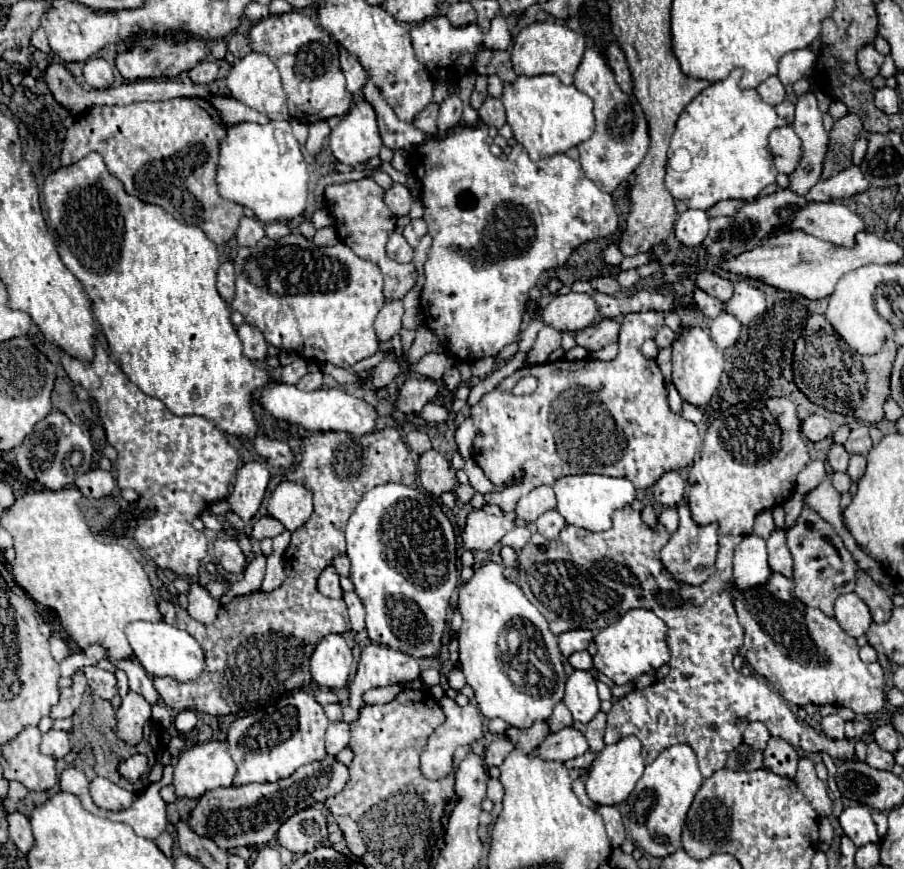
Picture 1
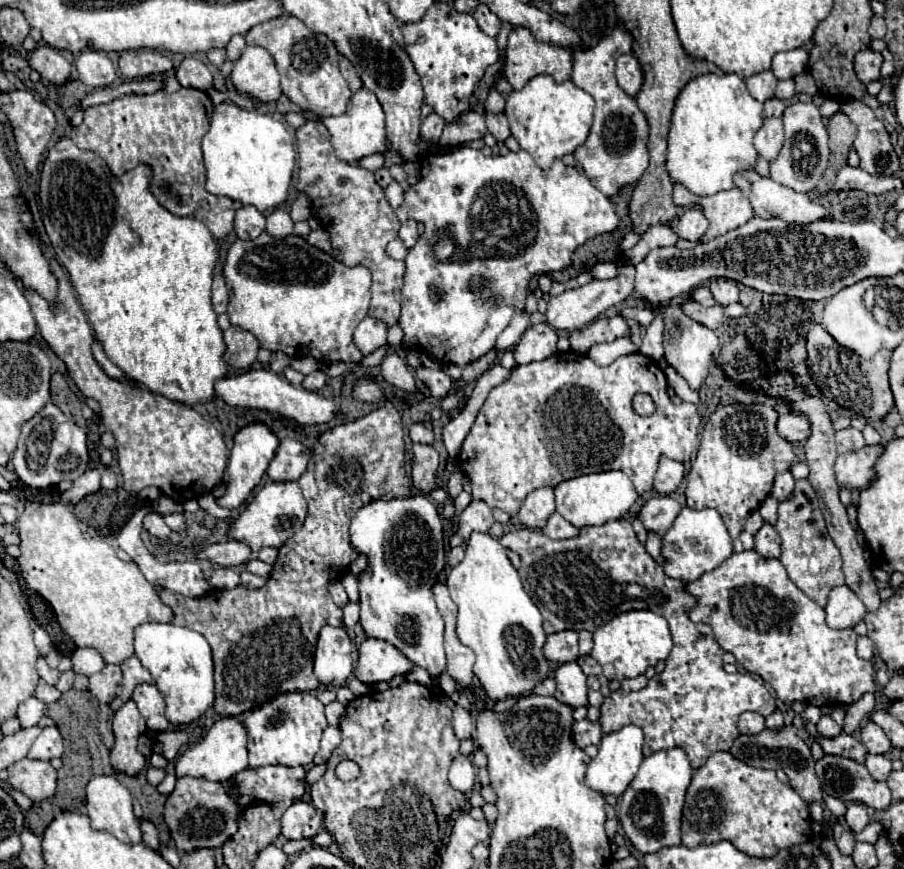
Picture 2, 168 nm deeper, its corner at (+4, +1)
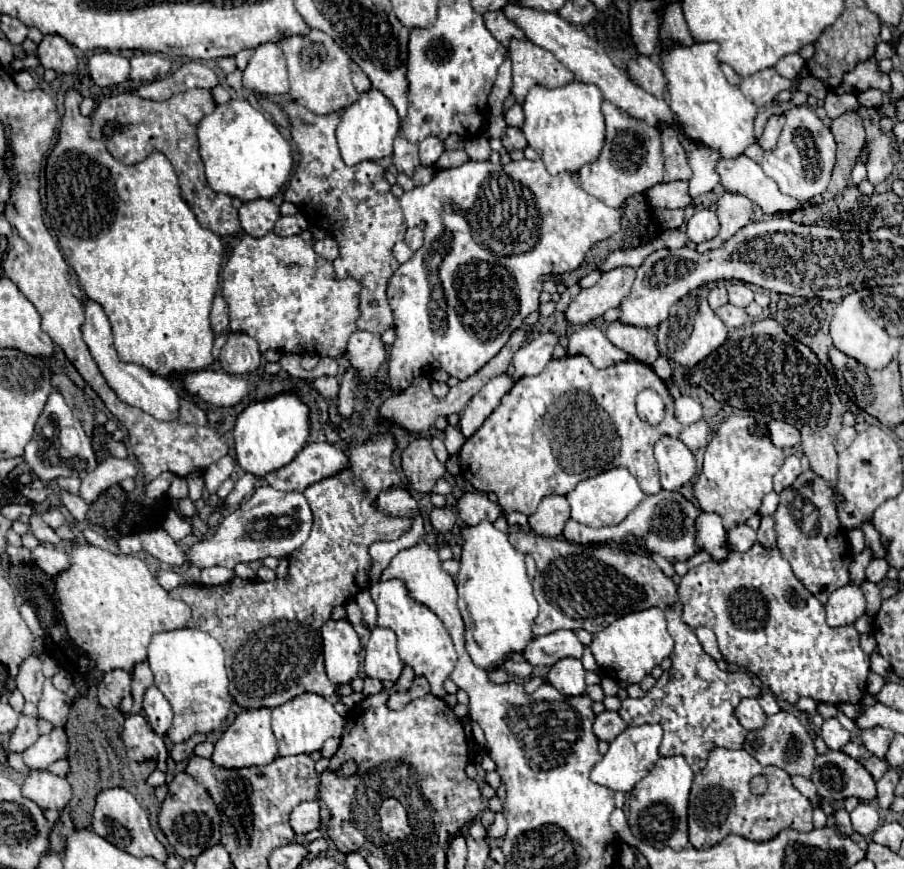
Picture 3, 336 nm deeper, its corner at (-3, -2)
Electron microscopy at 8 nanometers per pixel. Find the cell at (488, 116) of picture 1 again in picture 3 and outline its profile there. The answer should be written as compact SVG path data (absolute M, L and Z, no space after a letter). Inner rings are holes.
M507 128L505 136L501 138L503 146L511 152L511 150L525 150L527 148L527 140L523 136L523 132L519 128Z

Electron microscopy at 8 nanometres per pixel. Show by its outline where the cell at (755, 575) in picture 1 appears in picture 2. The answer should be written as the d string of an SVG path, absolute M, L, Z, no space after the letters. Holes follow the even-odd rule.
M742 531L738 535L738 539L734 539L734 553L740 553L740 551L750 551L754 549L754 537L746 531Z

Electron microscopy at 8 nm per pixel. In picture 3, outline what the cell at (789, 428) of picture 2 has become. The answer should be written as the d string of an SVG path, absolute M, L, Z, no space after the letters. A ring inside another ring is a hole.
M783 420L769 422L769 436L777 448L791 448L791 446L797 446L801 442L799 430Z

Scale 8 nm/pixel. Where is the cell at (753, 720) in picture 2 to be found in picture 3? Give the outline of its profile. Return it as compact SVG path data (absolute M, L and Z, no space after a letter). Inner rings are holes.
M743 698L739 702L739 706L735 708L735 716L737 716L739 724L747 730L759 730L767 720L765 712L761 710L761 706L755 698Z

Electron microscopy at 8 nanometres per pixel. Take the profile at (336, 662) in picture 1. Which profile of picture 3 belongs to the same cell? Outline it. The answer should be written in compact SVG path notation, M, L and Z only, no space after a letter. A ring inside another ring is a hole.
M327 620L321 628L325 670L331 682L349 684L359 672L361 642L353 626L343 620Z

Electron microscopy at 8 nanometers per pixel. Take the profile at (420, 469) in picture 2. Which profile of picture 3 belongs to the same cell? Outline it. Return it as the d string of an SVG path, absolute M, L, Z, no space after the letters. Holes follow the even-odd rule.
M415 438L401 454L401 468L417 492L429 494L439 478L445 476L445 466L435 458L429 438Z

